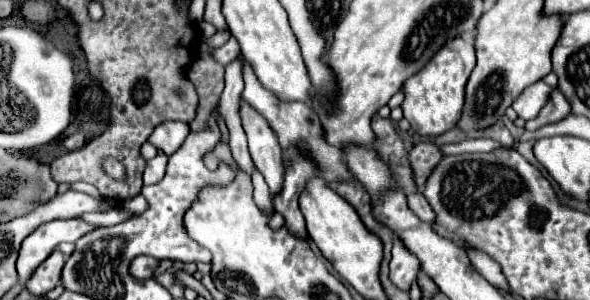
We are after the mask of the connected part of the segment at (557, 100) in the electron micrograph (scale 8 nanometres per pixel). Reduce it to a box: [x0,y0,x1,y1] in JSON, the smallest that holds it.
[526,88,572,130]

